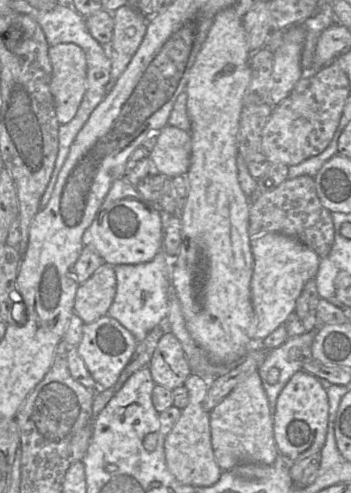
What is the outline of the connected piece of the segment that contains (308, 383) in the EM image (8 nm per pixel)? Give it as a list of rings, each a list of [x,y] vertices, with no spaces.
[[[305,371],[296,372],[278,396],[274,415],[277,448],[290,462],[304,460],[320,452],[328,431],[329,401],[327,391],[317,377]]]

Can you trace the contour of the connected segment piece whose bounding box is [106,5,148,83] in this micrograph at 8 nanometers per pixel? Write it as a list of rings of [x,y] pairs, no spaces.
[[[130,5],[117,8],[113,20],[113,38],[106,47],[106,56],[111,60],[110,80],[116,83],[141,45],[148,21]]]

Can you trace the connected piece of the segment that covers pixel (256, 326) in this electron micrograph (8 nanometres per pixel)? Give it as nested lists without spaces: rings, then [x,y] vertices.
[[[268,232],[251,238],[253,273],[250,281],[253,320],[247,335],[254,343],[262,343],[274,330],[285,325],[295,311],[296,301],[304,285],[318,272],[319,256],[299,240]]]

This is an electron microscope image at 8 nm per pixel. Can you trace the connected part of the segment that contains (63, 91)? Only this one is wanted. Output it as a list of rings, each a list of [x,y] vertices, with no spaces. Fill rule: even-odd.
[[[72,43],[50,46],[50,84],[56,118],[60,125],[76,115],[86,90],[87,62],[83,50]]]

